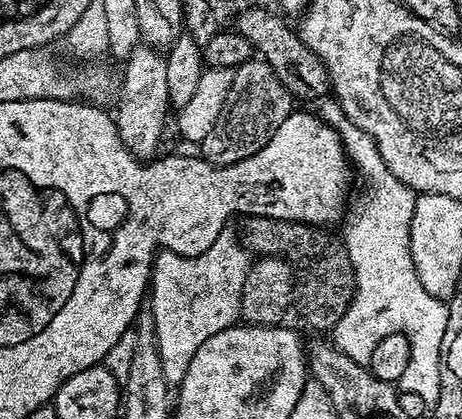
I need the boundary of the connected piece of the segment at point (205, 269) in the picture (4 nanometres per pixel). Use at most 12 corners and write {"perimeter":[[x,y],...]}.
{"perimeter":[[230,232],[159,249],[148,306],[164,380],[239,321],[251,255]]}

